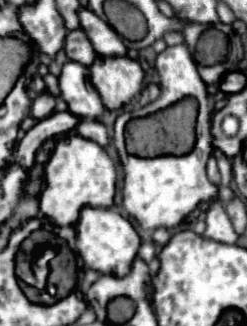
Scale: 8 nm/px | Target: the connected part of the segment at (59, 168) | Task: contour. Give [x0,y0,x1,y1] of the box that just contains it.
[40,134,116,226]

